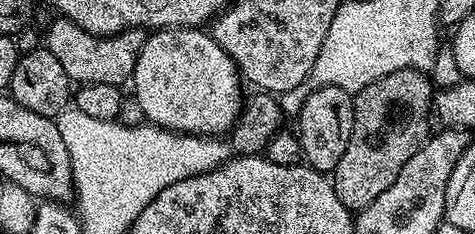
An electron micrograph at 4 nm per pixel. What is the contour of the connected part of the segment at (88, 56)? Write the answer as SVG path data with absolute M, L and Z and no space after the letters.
M57 16L55 20L49 23L48 34L46 32L43 34L42 41L50 51L50 55L54 55L58 63L62 63L69 81L77 86L90 83L123 86L131 82L132 72L138 63L138 55L144 46L146 33L143 28L123 29L113 37L99 37L78 27L78 23L65 17Z

